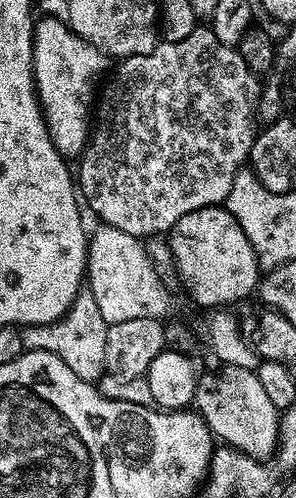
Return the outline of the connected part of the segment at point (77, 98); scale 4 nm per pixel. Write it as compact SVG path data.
M52 16L35 21L32 29L32 73L36 96L40 99L50 138L66 158L79 157L88 144L90 113L94 108L92 91L96 88L100 71L107 64L110 64L109 57L72 31L65 21Z

